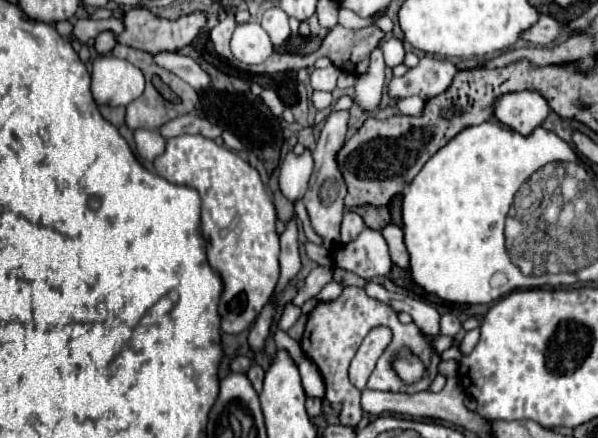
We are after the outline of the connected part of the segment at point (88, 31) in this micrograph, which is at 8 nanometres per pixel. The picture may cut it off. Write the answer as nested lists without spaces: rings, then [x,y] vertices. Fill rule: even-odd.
[[[85,18],[85,20],[77,20],[73,24],[73,36],[85,44],[89,38],[95,38],[99,32],[111,28],[113,20],[91,20],[91,18]]]

